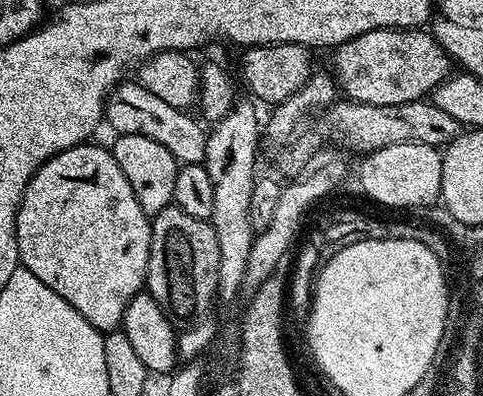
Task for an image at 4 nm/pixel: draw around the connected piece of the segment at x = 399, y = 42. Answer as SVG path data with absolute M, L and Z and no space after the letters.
M372 29L368 33L360 33L360 37L350 39L339 47L333 48L334 68L332 74L337 83L337 90L347 100L364 105L404 105L408 101L426 99L438 86L452 74L452 59L426 29Z

